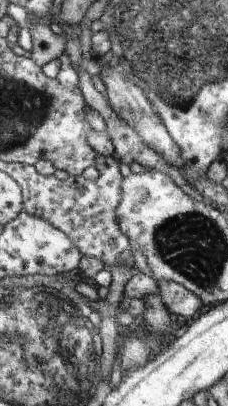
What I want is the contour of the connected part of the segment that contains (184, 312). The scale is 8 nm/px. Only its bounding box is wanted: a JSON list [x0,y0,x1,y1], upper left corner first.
[159,280,202,317]

